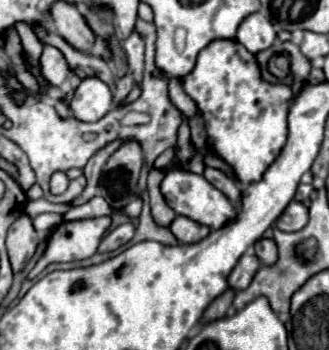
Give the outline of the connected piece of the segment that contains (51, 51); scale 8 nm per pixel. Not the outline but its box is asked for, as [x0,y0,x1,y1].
[40,46,70,86]

